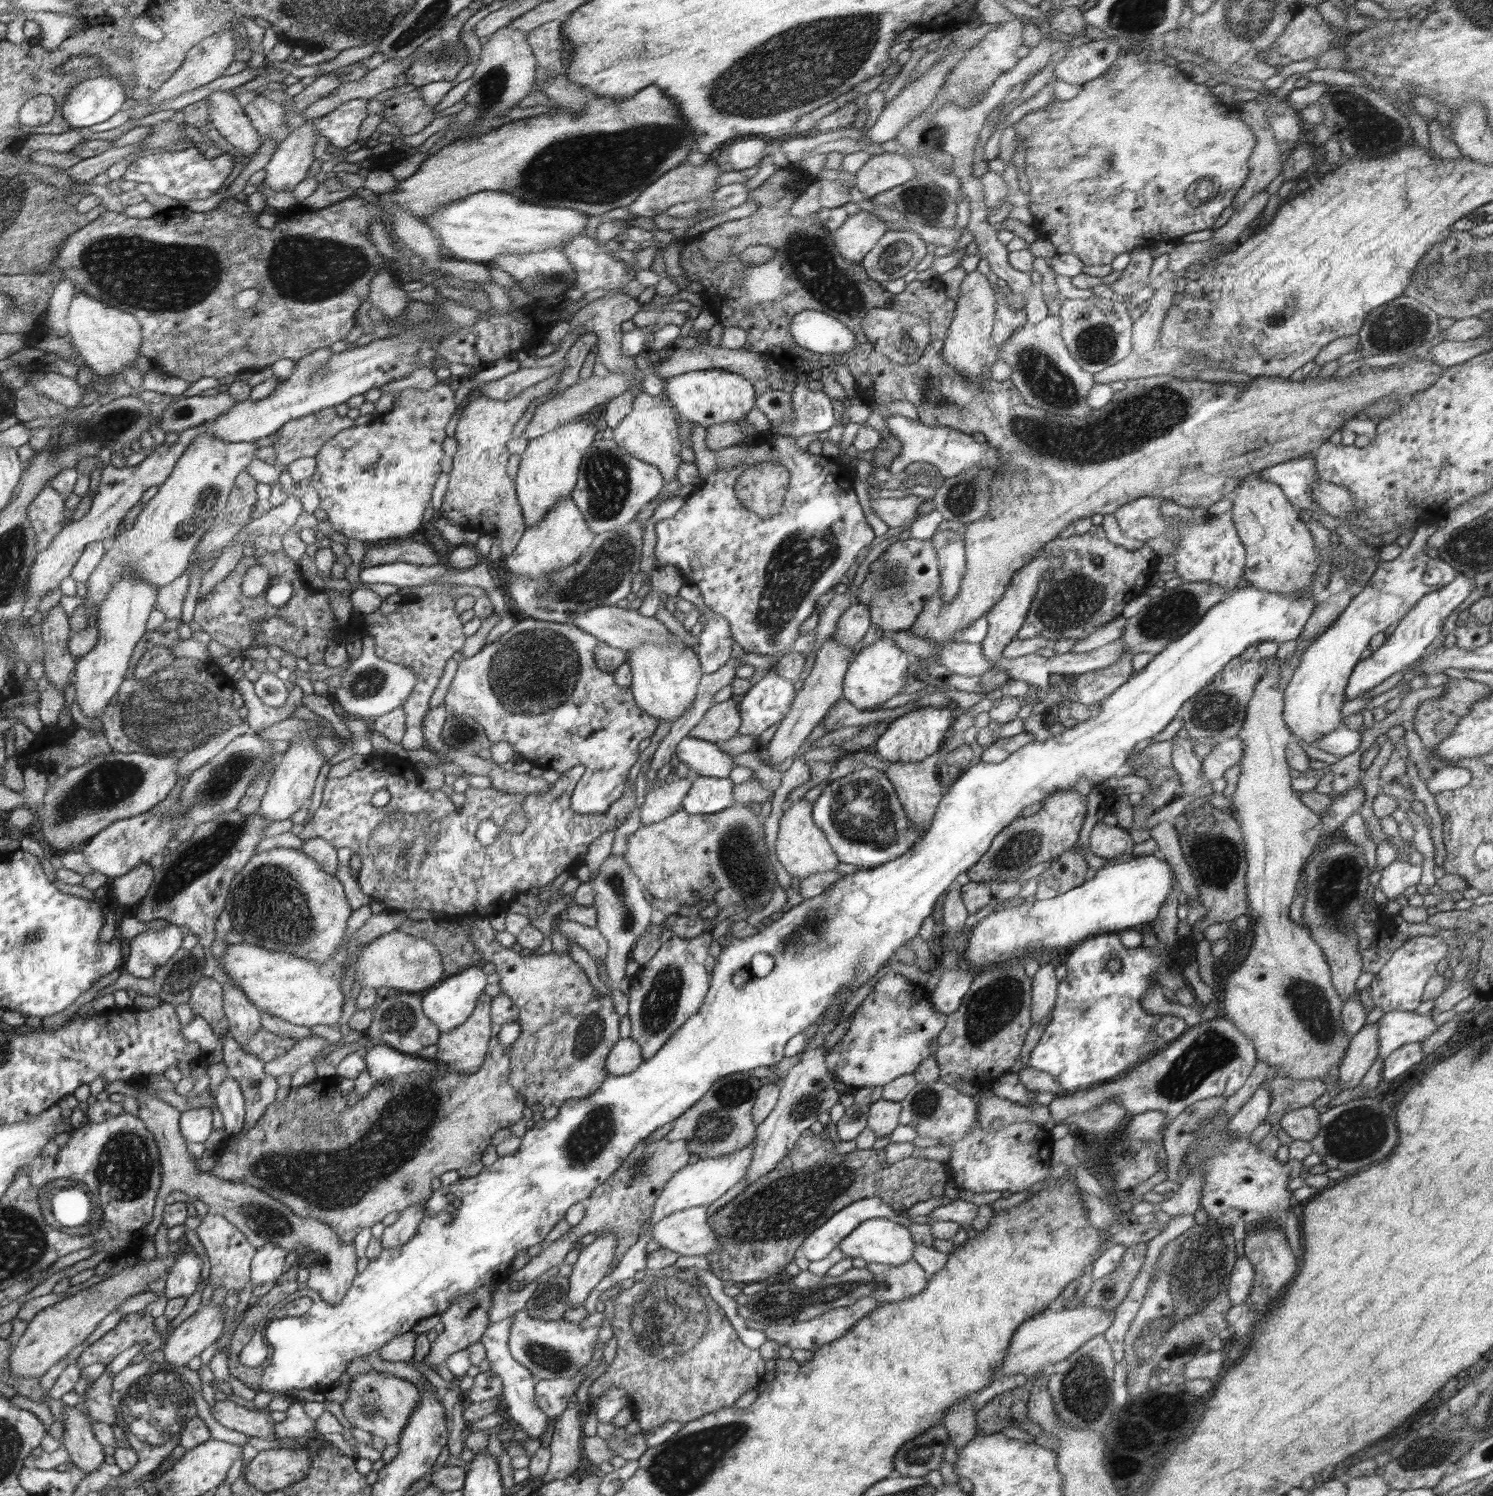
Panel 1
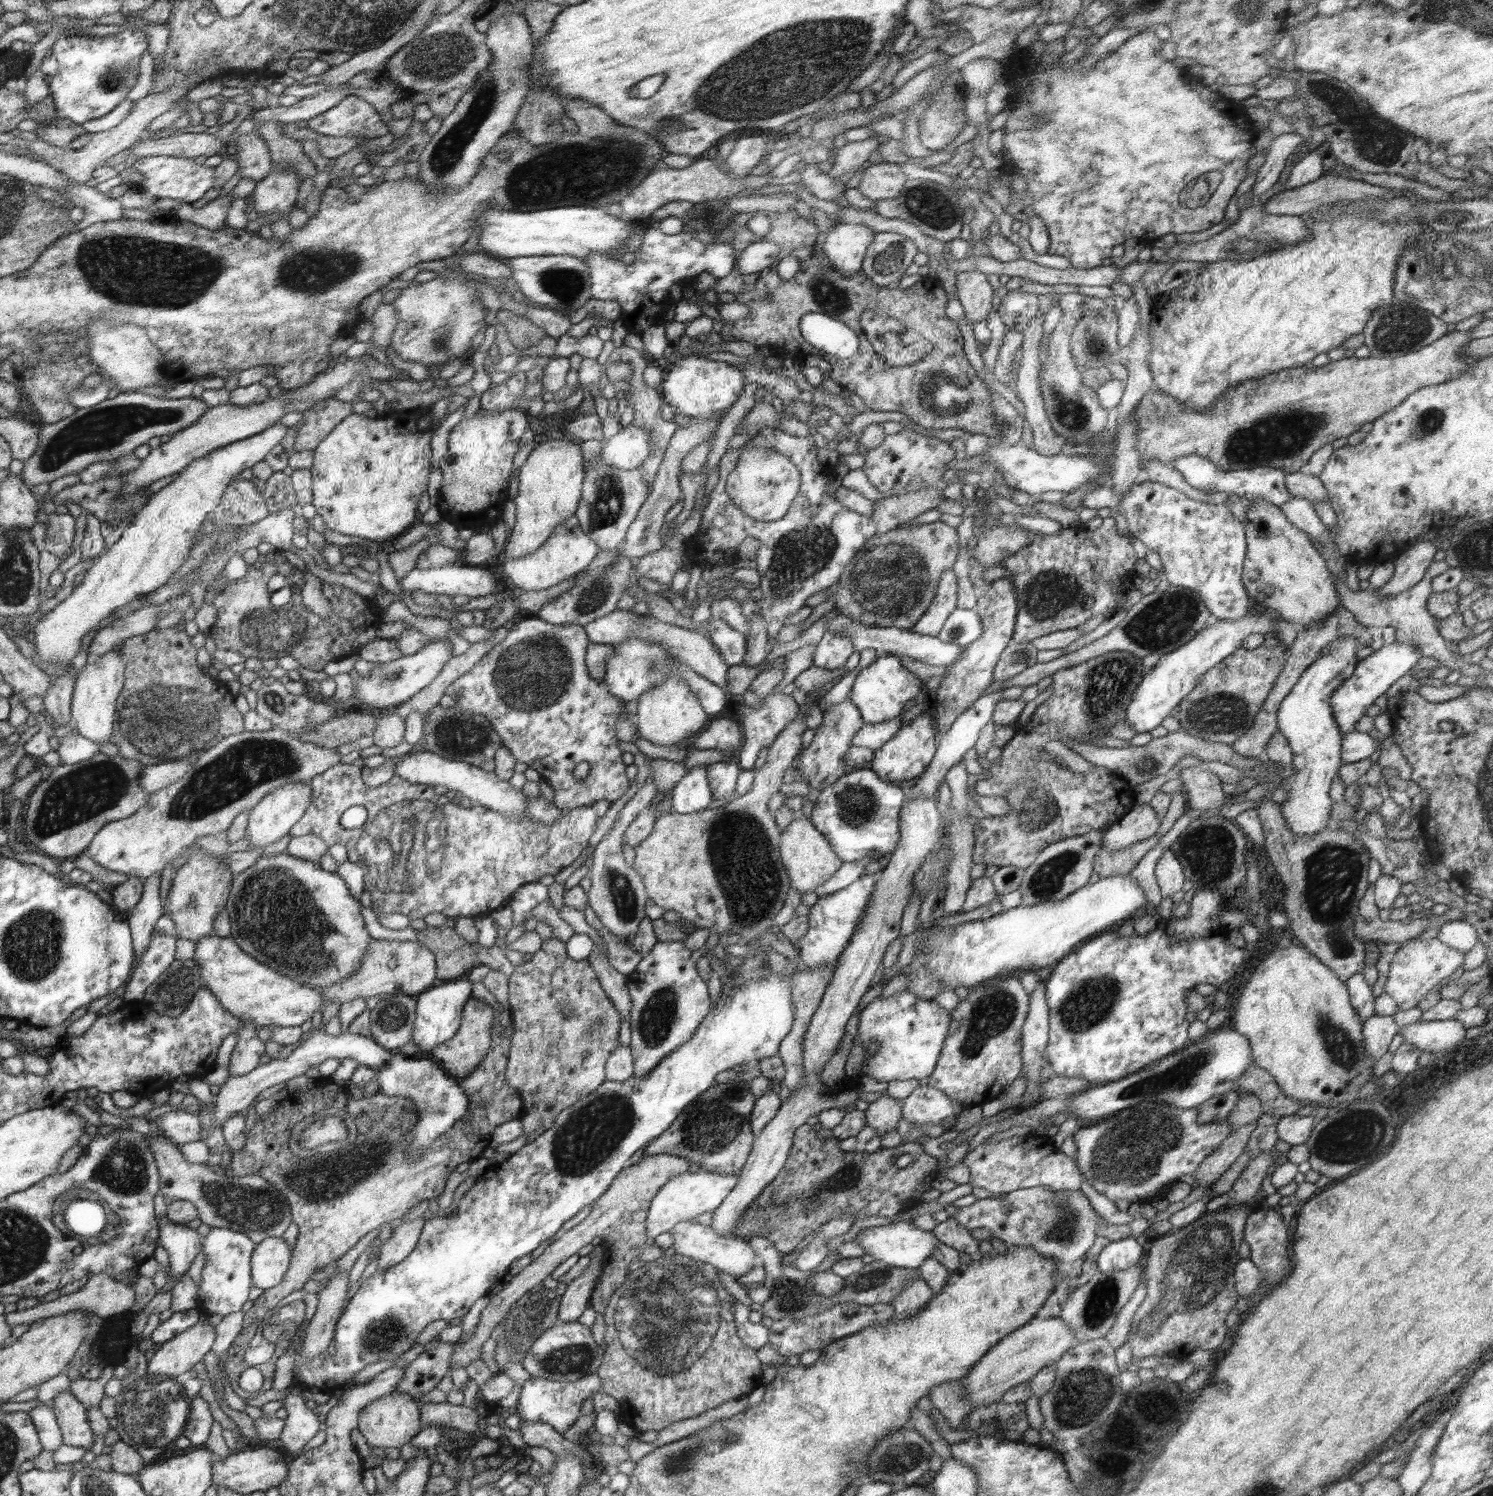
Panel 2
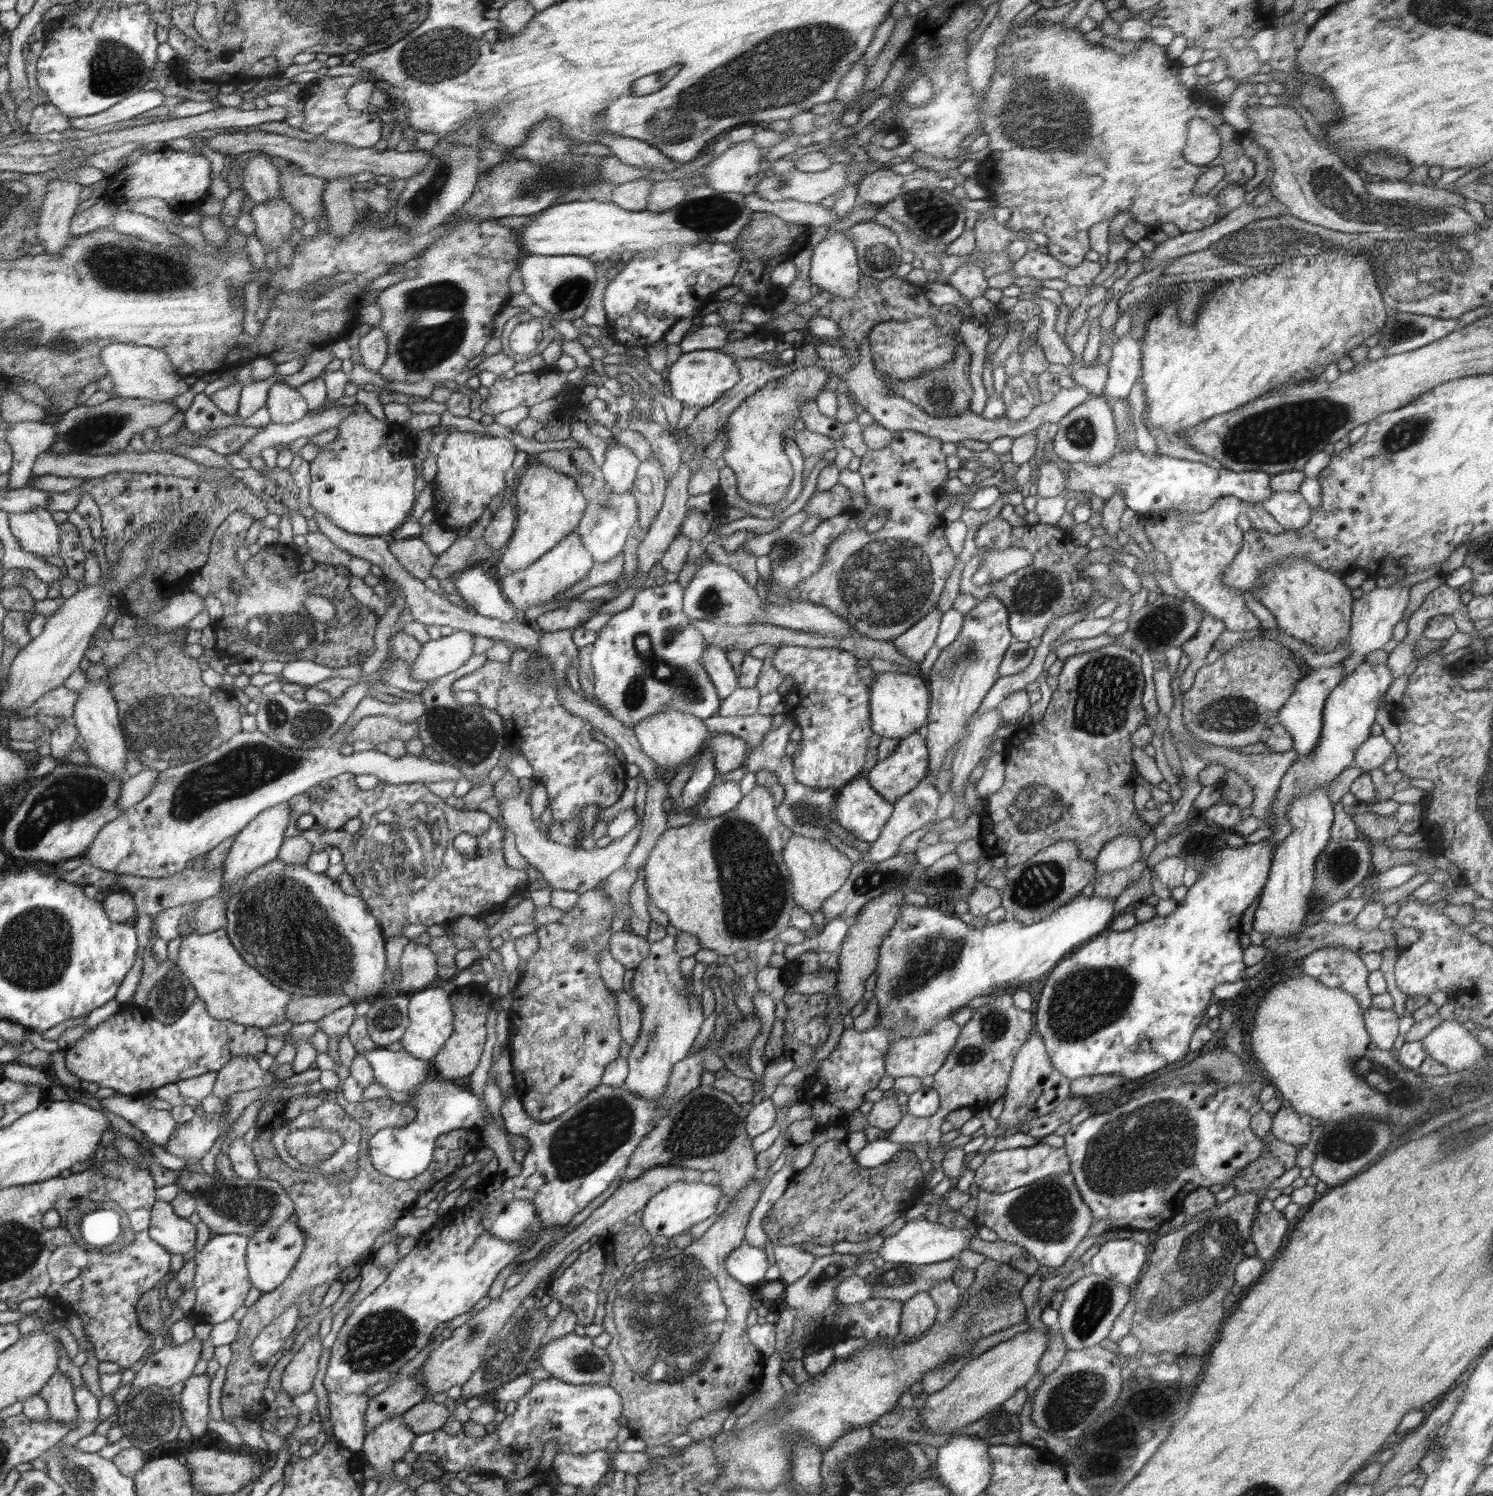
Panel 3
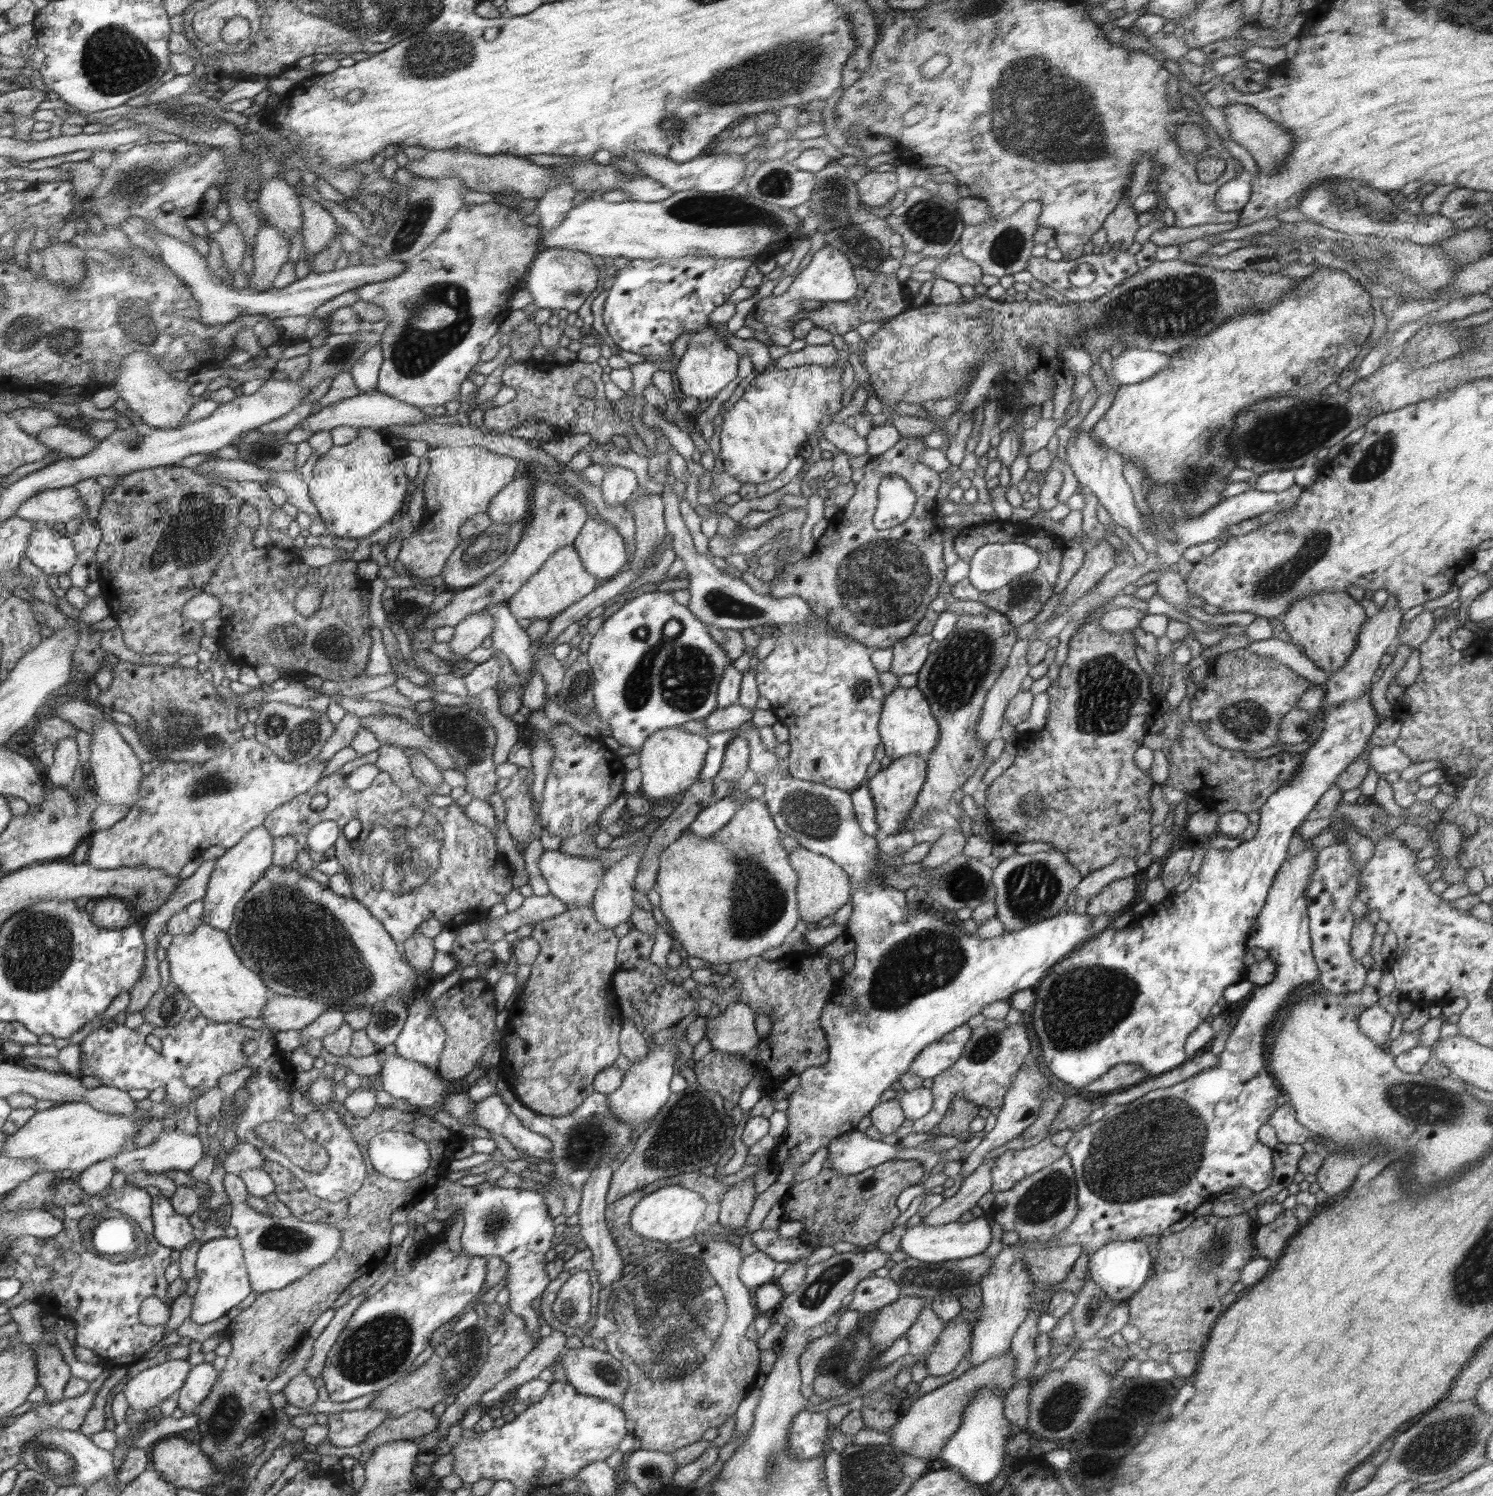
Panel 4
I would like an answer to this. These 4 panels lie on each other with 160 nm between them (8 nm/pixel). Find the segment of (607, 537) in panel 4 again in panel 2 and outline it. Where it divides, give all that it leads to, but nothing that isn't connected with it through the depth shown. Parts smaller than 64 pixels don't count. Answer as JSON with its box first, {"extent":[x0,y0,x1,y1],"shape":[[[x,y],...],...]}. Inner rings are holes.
{"extent":[576,454,650,550],"shape":[[[597,454],[589,468],[585,471],[584,494],[576,515],[581,527],[589,536],[597,541],[599,550],[615,550],[624,542],[630,526],[640,514],[650,492],[650,486],[645,482],[644,468],[639,466],[632,470],[622,470],[610,466]]]}

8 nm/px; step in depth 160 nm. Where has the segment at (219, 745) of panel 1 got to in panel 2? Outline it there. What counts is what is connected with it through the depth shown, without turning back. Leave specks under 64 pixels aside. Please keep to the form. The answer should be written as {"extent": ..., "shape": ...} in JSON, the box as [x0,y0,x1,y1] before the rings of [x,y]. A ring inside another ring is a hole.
{"extent":[141,758,198,792],"shape":[[[193,758],[190,761],[170,761],[166,764],[147,764],[141,772],[141,787],[145,788],[146,792],[156,792],[161,788],[170,786],[180,780],[187,773],[187,770],[192,768],[192,764],[196,760],[198,758]]]}

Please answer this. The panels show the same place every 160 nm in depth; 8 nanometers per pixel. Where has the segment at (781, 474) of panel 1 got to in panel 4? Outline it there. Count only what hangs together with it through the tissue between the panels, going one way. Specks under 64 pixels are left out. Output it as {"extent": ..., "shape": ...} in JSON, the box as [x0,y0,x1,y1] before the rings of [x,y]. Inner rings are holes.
{"extent":[720,360,845,485],"shape":[[[843,360],[835,365],[804,365],[789,369],[772,369],[757,374],[756,378],[745,389],[741,398],[734,402],[731,410],[724,414],[724,424],[720,432],[720,460],[724,470],[742,484],[759,485],[769,483],[785,470],[797,458],[804,448],[808,436],[816,430],[818,422],[826,413],[838,413],[842,408],[841,396],[845,389],[842,387],[841,374]]]}

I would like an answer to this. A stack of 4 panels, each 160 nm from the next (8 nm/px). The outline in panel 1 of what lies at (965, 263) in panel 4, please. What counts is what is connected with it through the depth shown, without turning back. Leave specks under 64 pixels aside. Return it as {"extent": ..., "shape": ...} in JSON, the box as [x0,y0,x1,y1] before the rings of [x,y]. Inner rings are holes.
{"extent":[941,270,999,381],"shape":[[[978,270],[967,273],[960,284],[960,293],[955,300],[955,317],[950,323],[948,334],[941,350],[942,358],[957,371],[965,372],[973,381],[983,381],[983,371],[999,358],[998,347],[992,342],[995,323],[997,295],[987,276]]]}

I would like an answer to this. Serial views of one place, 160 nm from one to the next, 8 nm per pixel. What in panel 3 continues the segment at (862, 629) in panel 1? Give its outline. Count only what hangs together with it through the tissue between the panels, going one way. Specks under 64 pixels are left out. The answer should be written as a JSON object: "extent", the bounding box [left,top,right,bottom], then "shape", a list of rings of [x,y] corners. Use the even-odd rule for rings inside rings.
{"extent":[772,646,872,788],"shape":[[[802,646],[778,647],[772,653],[772,666],[786,679],[792,680],[792,687],[782,702],[784,714],[797,720],[802,736],[798,750],[791,757],[795,779],[814,788],[845,787],[860,777],[862,766],[866,764],[866,749],[870,745],[872,729],[872,701],[868,682],[858,676],[858,664],[853,654],[841,649],[804,648]]]}

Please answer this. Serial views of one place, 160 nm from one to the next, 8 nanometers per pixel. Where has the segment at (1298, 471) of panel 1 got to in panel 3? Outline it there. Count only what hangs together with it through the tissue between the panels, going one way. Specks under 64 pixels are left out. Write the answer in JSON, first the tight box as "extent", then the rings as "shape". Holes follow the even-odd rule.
{"extent":[1064,449,1271,514],"shape":[[[1139,449],[1129,453],[1116,453],[1104,464],[1088,464],[1087,462],[1069,462],[1070,471],[1064,469],[1066,482],[1064,492],[1075,490],[1080,493],[1091,493],[1105,501],[1115,490],[1121,490],[1125,506],[1136,513],[1148,514],[1161,510],[1191,510],[1206,512],[1217,499],[1235,496],[1246,503],[1258,503],[1270,498],[1271,475],[1262,471],[1240,471],[1230,469],[1214,469],[1198,461],[1188,461],[1167,455],[1148,457]]]}

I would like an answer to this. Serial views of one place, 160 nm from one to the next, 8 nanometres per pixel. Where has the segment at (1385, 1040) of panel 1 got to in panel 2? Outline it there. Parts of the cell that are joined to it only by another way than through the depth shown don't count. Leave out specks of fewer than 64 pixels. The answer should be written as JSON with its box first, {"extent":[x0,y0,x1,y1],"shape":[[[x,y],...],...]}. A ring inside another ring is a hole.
{"extent":[1399,1020,1467,1053],"shape":[[[1418,1020],[1399,1027],[1403,1039],[1424,1053],[1452,1052],[1465,1039],[1467,1028],[1459,1020]]]}

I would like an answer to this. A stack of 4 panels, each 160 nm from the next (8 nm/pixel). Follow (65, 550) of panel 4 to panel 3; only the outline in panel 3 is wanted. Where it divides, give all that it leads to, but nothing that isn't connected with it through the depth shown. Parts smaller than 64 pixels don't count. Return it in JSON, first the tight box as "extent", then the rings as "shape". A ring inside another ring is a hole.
{"extent":[8,508,61,558],"shape":[[[37,508],[30,512],[16,514],[8,513],[9,525],[12,534],[19,540],[19,545],[22,550],[32,552],[37,558],[46,558],[47,556],[56,556],[61,547],[61,527],[58,522],[52,517],[50,510]]]}

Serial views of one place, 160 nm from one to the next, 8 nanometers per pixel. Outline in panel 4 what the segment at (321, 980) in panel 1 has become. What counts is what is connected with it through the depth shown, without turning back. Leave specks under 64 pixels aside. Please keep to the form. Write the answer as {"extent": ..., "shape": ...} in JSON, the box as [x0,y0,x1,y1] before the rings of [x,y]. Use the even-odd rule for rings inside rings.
{"extent":[167,923,274,1023],"shape":[[[200,923],[191,933],[173,935],[167,948],[170,980],[180,992],[210,1020],[240,1023],[244,1018],[264,1014],[268,1000],[274,996],[262,976],[250,969],[238,955],[227,931]]]}

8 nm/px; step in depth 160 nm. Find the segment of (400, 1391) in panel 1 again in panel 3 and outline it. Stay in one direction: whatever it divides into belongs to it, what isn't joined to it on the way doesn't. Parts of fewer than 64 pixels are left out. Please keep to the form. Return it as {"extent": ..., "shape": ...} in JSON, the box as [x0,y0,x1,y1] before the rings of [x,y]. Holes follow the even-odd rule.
{"extent":[363,1416,416,1478],"shape":[[[395,1416],[365,1434],[363,1459],[376,1471],[377,1478],[394,1478],[394,1464],[410,1452],[416,1433]]]}

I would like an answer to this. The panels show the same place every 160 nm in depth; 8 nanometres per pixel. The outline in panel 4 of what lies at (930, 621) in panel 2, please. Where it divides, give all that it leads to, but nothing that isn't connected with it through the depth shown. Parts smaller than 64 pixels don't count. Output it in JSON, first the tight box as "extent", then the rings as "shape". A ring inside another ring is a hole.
{"extent":[890,634,933,681],"shape":[[[932,634],[913,635],[900,640],[892,647],[892,665],[890,673],[899,677],[902,681],[908,674],[916,675],[931,656],[928,651],[930,643],[933,642]]]}

